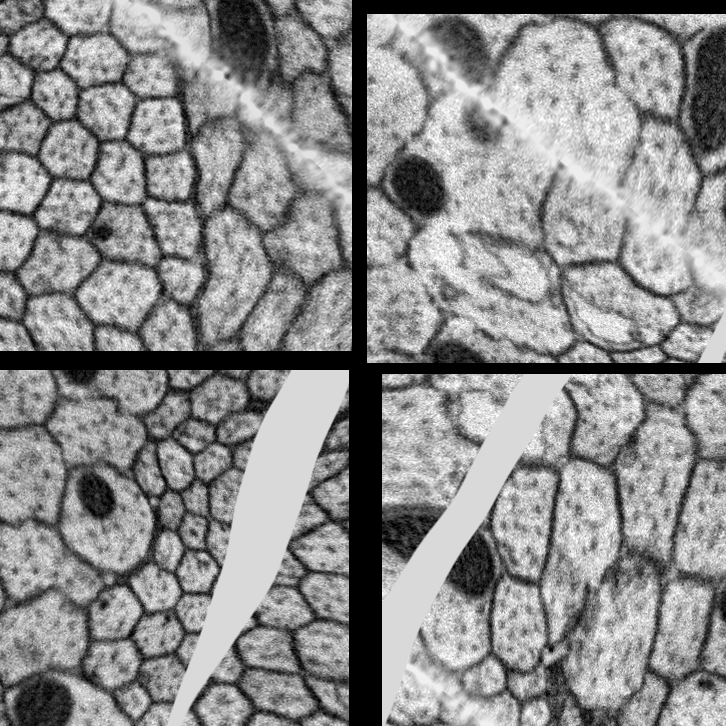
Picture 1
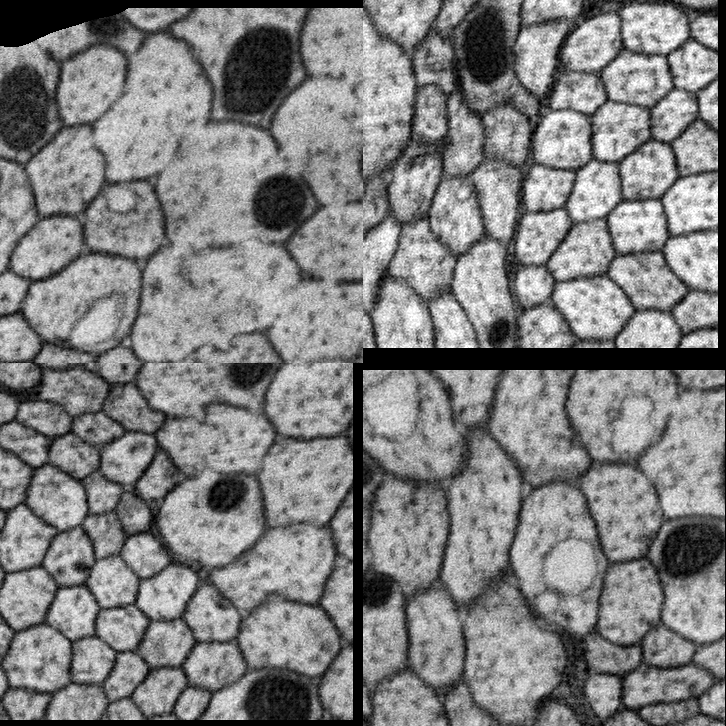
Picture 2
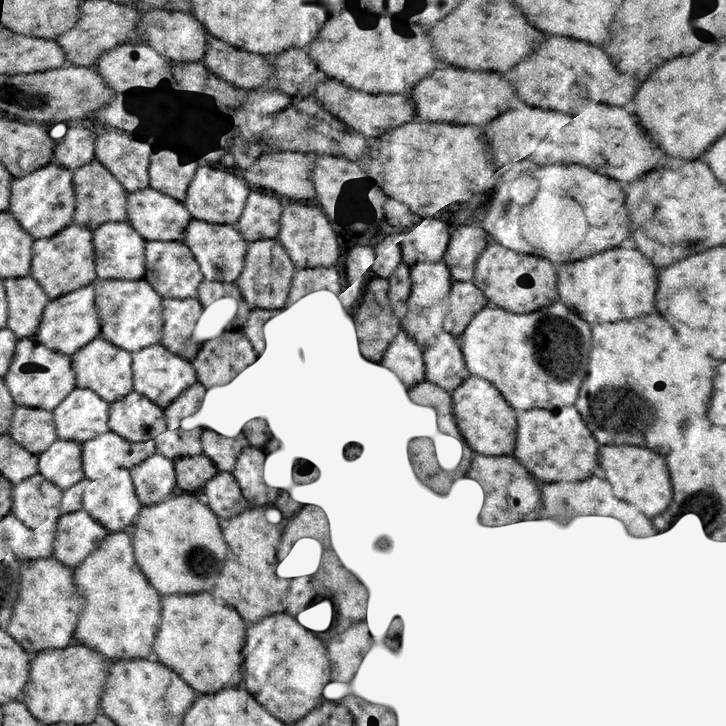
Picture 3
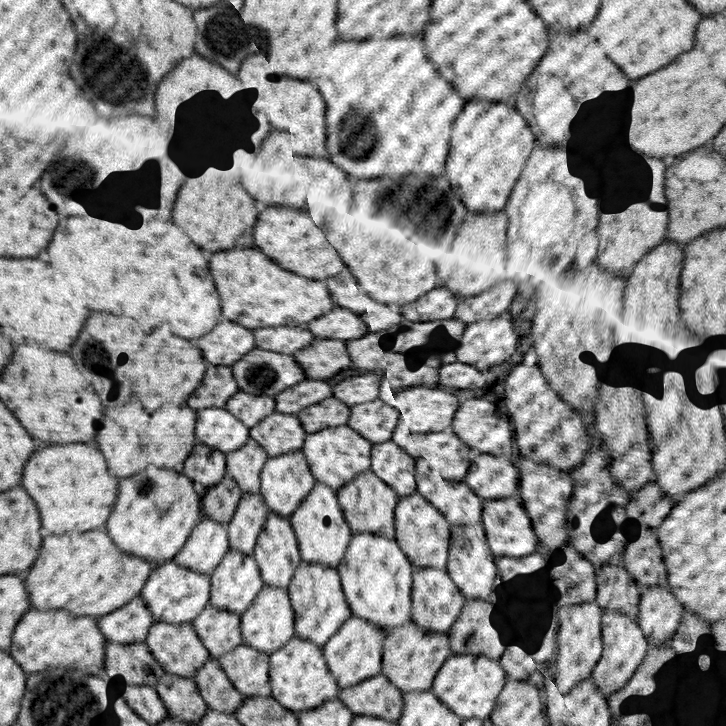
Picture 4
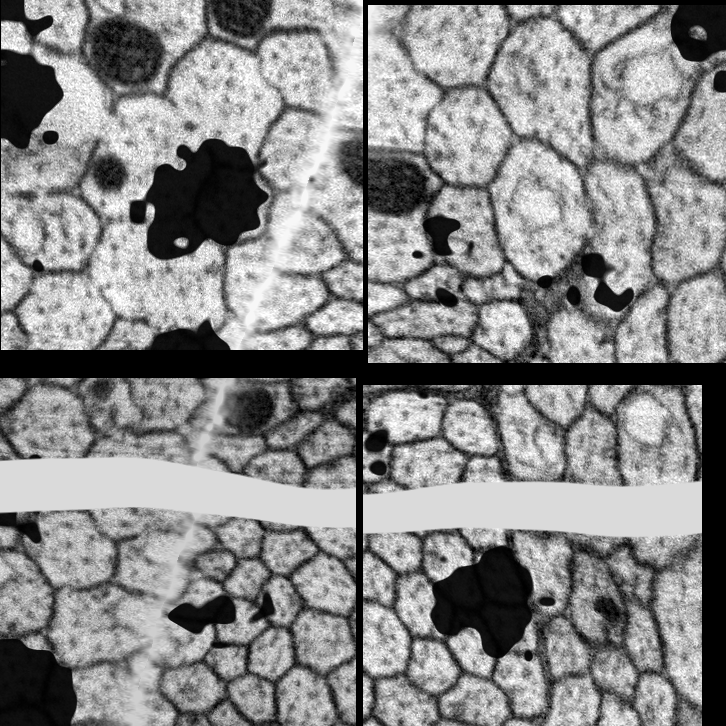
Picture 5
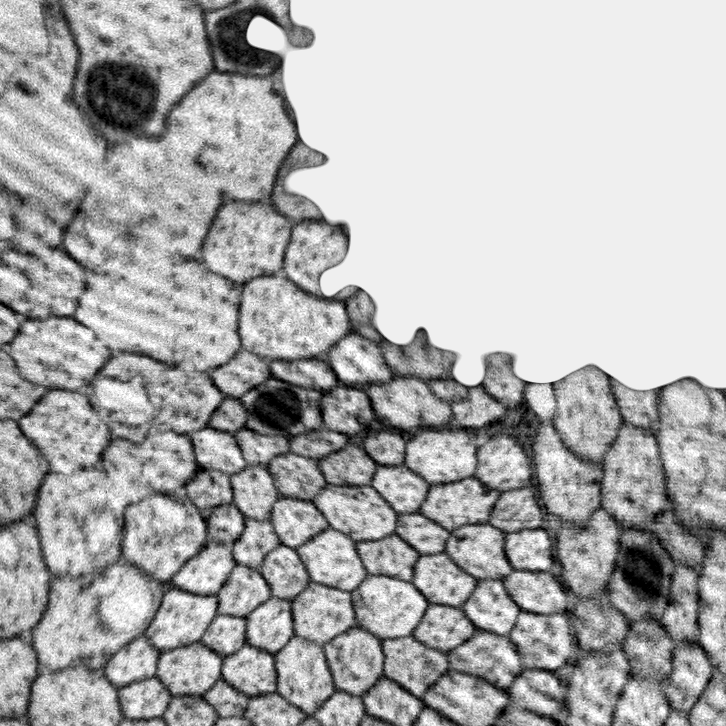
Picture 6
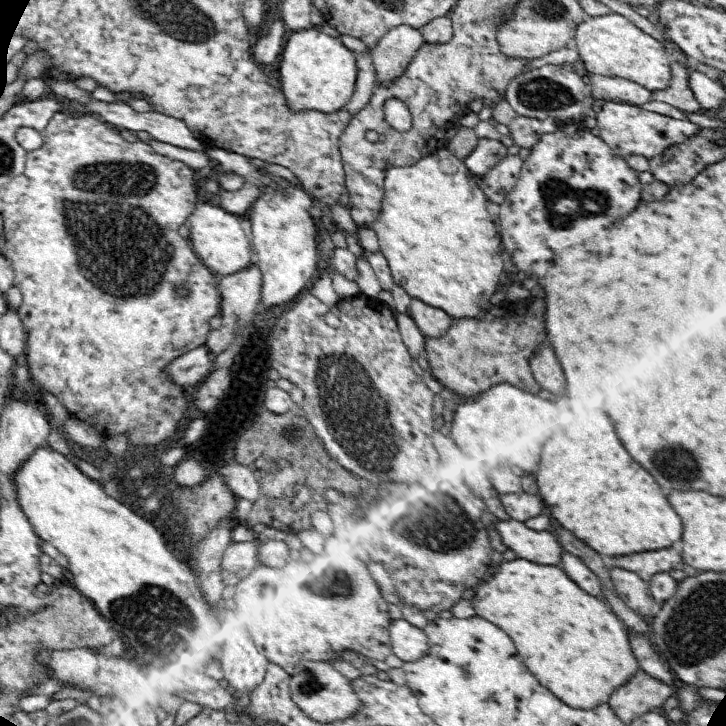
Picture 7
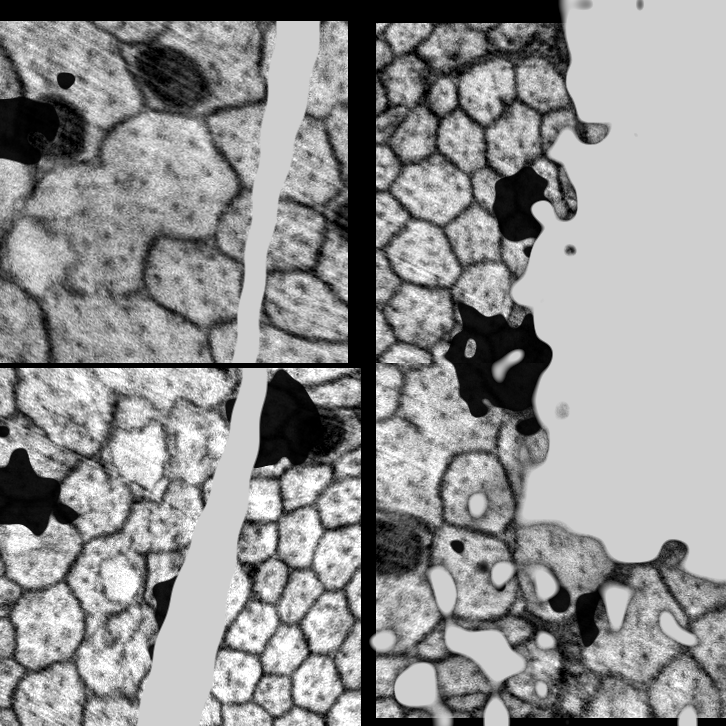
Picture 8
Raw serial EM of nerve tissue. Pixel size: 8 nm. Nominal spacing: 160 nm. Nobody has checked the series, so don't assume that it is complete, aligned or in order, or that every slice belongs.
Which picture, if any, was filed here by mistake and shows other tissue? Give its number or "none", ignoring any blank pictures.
7

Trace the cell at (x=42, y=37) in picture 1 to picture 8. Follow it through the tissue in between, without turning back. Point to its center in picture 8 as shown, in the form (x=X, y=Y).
(x=458, y=140)

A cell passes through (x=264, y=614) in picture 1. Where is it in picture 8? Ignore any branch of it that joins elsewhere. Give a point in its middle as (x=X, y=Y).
(x=312, y=683)

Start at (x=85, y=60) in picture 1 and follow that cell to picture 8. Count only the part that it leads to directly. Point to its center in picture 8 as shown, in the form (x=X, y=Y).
(x=514, y=139)

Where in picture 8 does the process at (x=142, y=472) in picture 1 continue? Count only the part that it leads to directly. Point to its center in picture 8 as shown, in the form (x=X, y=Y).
(x=259, y=544)

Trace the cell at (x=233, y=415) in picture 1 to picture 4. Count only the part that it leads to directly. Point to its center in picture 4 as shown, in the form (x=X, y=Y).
(x=288, y=401)

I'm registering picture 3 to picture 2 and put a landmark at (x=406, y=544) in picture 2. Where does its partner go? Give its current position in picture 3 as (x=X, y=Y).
(x=585, y=83)

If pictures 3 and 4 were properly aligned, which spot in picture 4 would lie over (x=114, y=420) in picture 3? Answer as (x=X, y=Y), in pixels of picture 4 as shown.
(x=269, y=573)

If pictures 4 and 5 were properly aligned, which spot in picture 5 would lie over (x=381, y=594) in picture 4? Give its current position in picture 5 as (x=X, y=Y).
(x=373, y=640)

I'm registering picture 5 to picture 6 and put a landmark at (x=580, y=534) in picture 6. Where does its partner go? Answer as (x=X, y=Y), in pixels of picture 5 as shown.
(x=546, y=577)

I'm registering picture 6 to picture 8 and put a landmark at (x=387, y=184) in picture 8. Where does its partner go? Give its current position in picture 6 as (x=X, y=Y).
(x=314, y=501)

